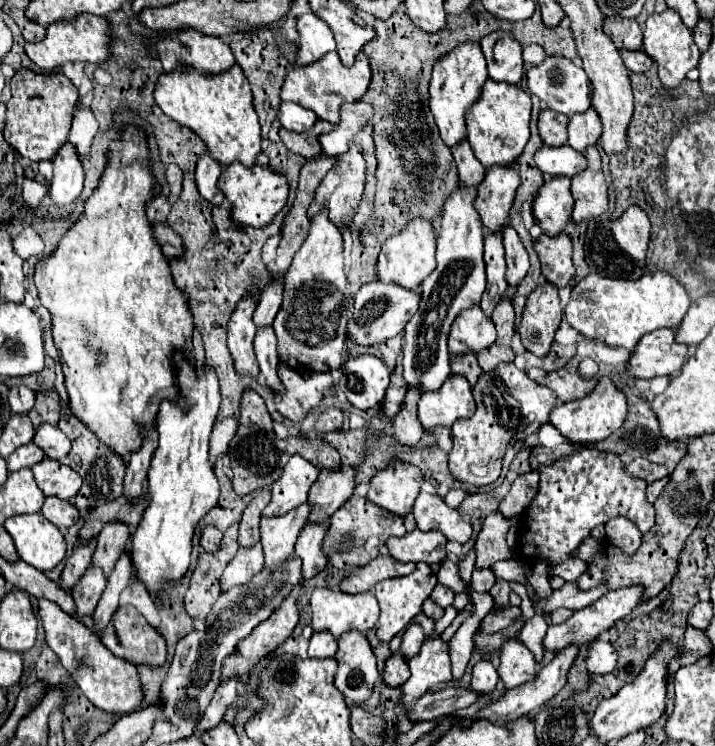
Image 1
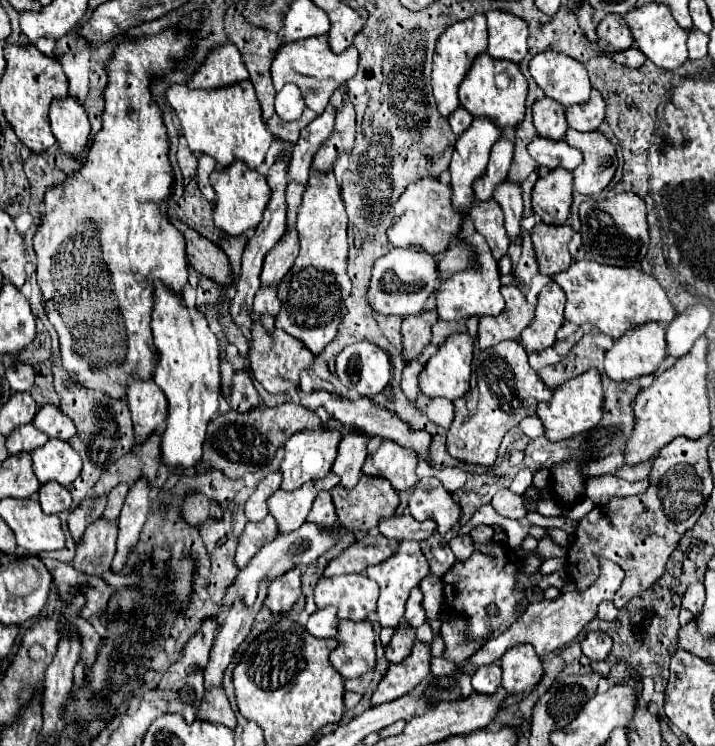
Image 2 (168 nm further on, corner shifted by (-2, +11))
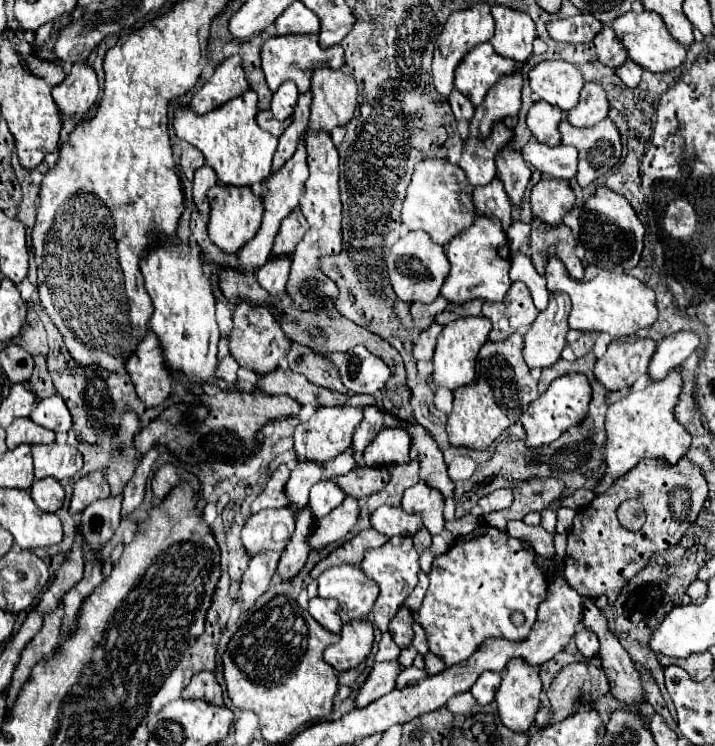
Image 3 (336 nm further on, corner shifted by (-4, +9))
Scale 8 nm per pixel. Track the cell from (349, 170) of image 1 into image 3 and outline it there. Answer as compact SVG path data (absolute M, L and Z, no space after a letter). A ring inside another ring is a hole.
M318 67L312 75L312 117L308 131L332 131L338 125L346 125L358 105L358 89L354 77L344 71L330 71L330 67Z

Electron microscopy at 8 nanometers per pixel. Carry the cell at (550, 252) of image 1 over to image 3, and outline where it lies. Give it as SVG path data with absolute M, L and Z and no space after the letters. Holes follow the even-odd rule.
M542 223L538 229L530 233L530 257L536 265L536 271L544 275L544 267L548 261L548 247L556 245L560 261L566 265L568 273L574 279L584 277L584 265L582 261L574 255L574 247L578 245L578 239L572 235L570 227L562 225L546 225Z

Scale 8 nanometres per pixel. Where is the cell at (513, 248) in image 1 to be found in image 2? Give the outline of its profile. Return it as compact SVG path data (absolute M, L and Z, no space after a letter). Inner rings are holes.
M504 181L496 193L494 199L498 201L498 205L504 211L504 221L506 221L506 231L510 241L516 241L522 233L520 229L520 221L522 221L522 195L520 195L520 187L516 183Z

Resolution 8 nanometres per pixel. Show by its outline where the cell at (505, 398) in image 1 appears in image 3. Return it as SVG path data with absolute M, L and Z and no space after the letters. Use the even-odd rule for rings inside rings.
M520 333L510 335L502 343L486 341L478 353L474 383L454 389L454 407L448 415L446 431L454 447L488 449L492 441L500 437L504 429L512 425L510 413L524 411L534 399L538 399L538 381L530 375L522 357L524 339Z

